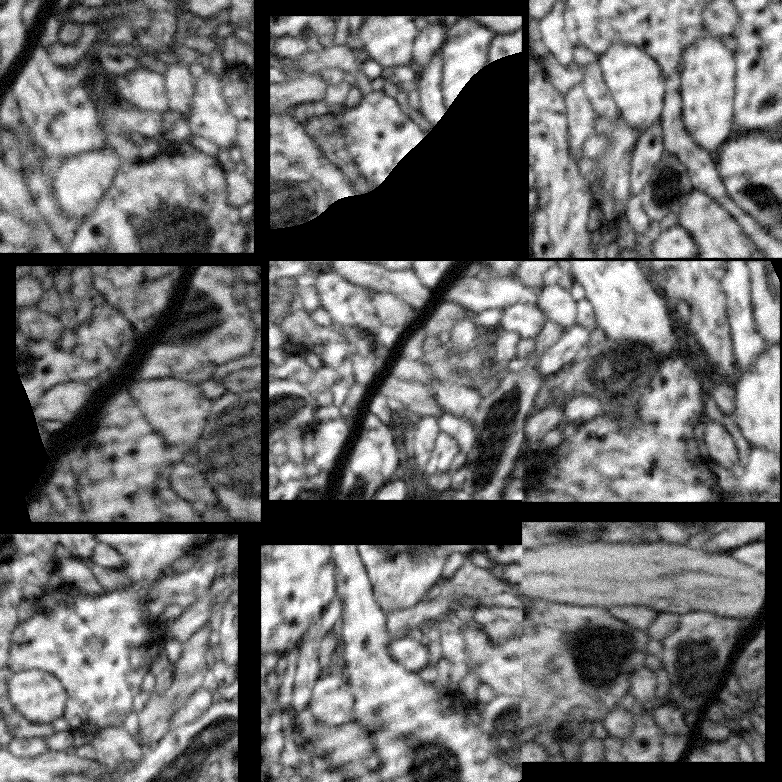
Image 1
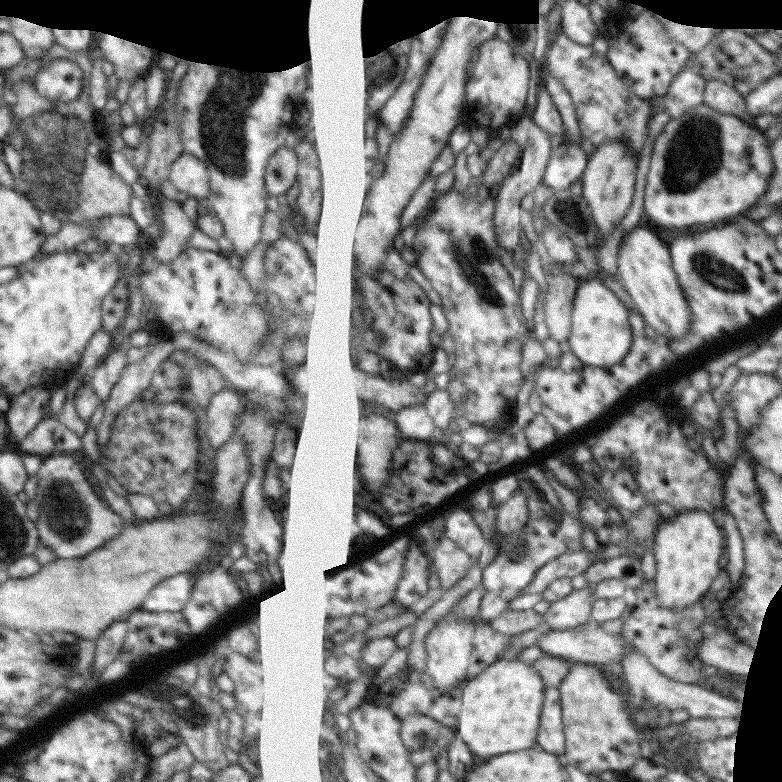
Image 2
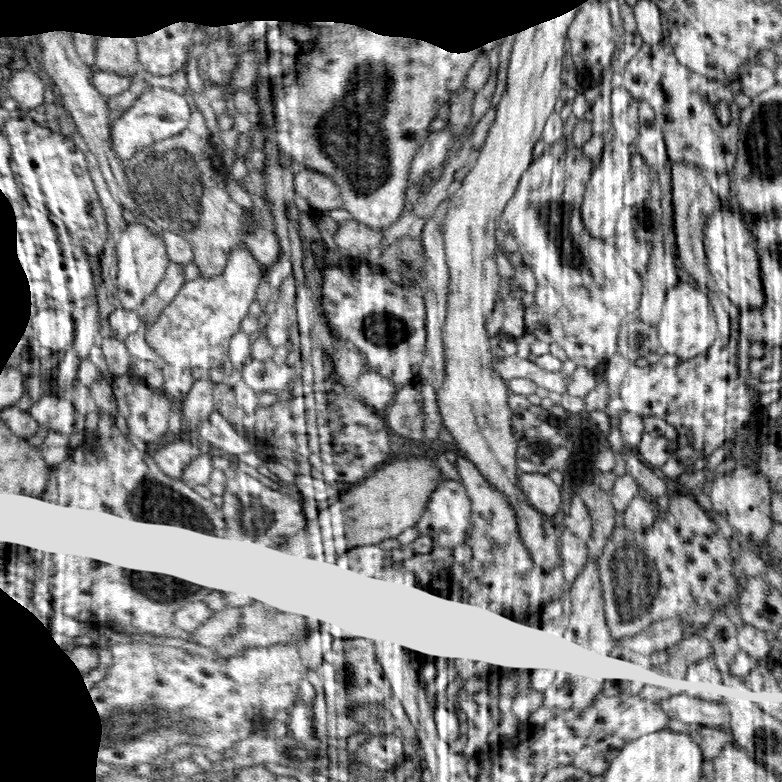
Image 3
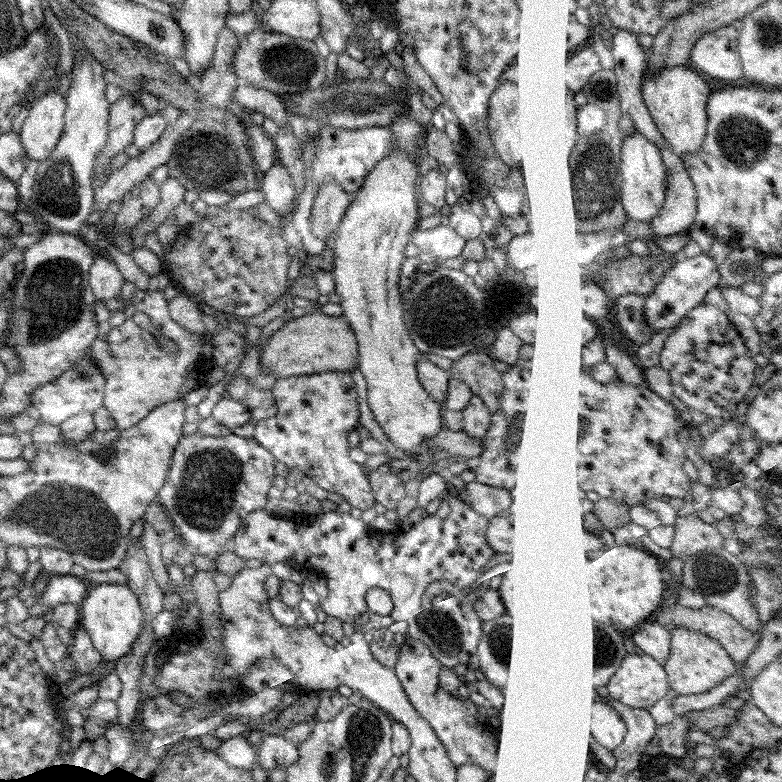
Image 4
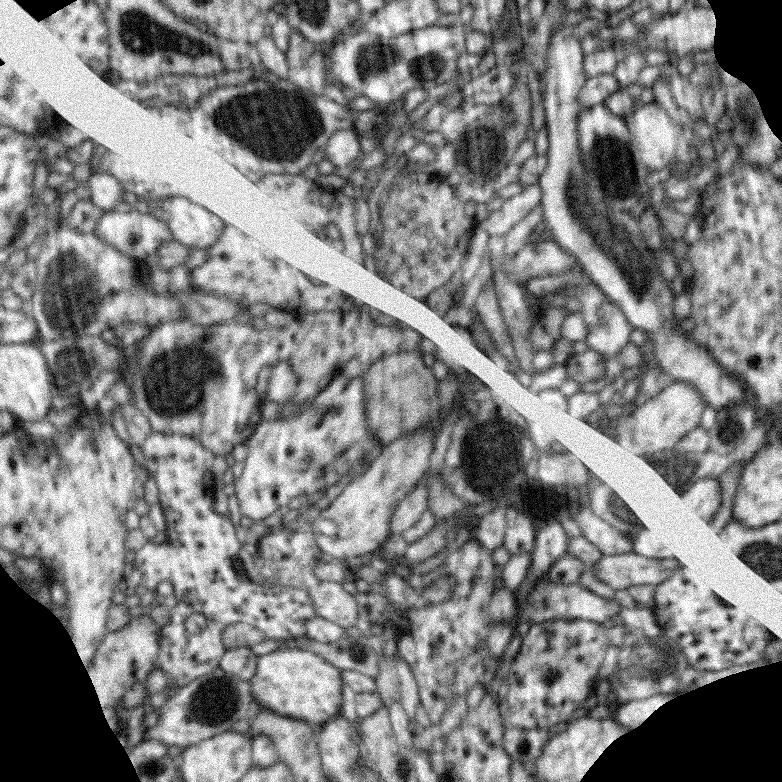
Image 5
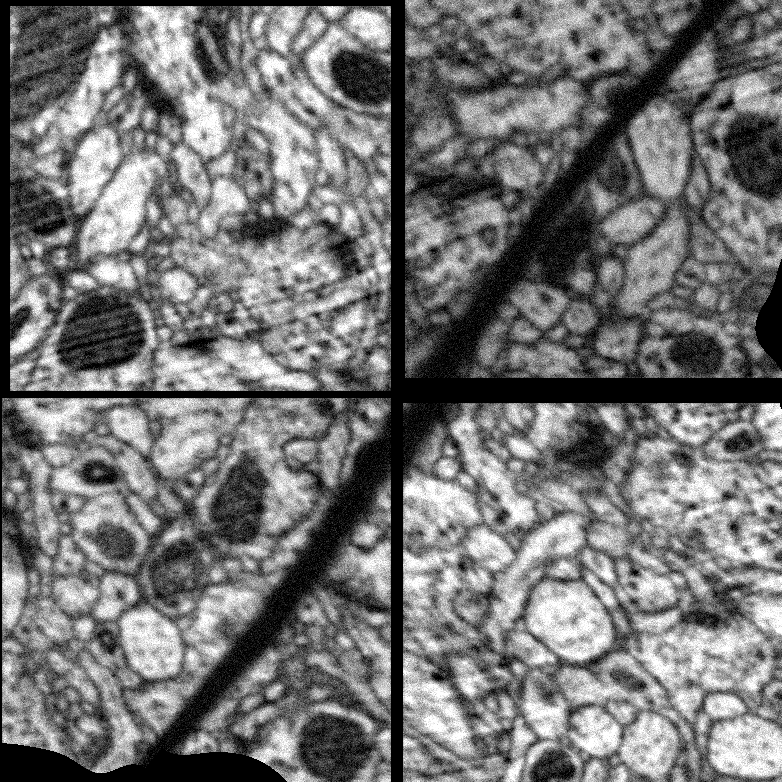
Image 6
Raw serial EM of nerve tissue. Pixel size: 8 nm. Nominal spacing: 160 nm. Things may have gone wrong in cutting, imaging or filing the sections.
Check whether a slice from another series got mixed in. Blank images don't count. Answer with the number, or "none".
none

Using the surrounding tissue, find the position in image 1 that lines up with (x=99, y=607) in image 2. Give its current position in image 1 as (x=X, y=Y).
(x=689, y=564)

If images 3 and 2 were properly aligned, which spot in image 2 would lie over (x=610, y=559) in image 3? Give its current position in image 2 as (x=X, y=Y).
(x=494, y=522)

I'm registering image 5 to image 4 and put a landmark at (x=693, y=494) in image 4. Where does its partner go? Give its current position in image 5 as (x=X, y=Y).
(x=436, y=743)

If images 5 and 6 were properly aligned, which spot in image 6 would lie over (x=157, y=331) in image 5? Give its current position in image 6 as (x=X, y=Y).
(x=185, y=506)

